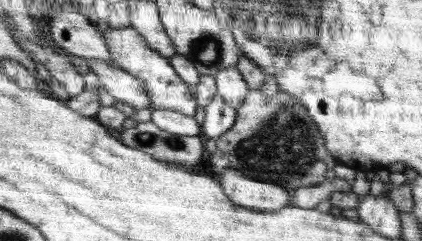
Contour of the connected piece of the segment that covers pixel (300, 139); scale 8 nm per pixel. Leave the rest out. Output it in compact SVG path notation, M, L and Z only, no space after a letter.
M261 88L250 90L243 105L237 109L238 119L226 134L214 138L217 151L212 153L211 163L217 173L227 167L243 171L243 175L251 175L251 179L265 179L267 183L279 184L279 187L303 188L319 185L325 181L325 173L335 167L334 156L327 151L325 139L321 137L321 128L314 122L310 112L299 100L285 92L275 92L271 99L263 96Z

